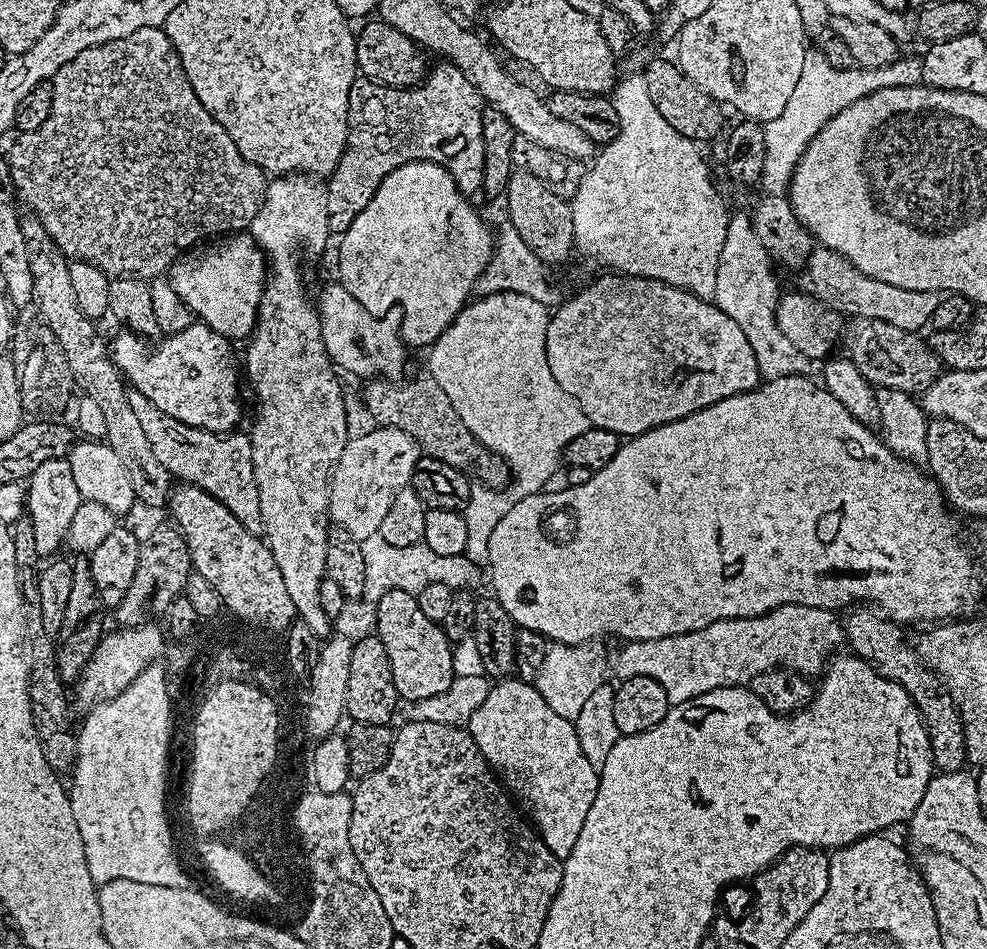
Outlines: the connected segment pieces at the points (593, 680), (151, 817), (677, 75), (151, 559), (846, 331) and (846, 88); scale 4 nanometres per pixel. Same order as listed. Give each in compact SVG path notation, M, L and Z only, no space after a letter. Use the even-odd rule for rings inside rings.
M596 642L582 644L553 643L546 654L546 662L538 670L535 678L536 689L546 698L546 706L554 710L554 714L562 714L562 718L575 722L578 714L582 714L582 705L609 679L608 656Z
M159 663L150 665L126 690L117 696L97 703L92 713L78 728L78 750L74 775L70 780L70 795L74 806L74 822L78 822L78 834L82 834L82 842L86 850L86 862L90 866L90 878L98 886L106 882L114 882L118 878L126 878L130 882L146 882L150 886L170 886L171 888L187 888L190 880L184 873L182 865L176 861L176 852L172 849L172 832L168 829L168 816L164 813L164 787L168 784L168 743L172 740L172 706L174 700L167 694L167 678L165 669Z
M652 58L643 69L642 75L646 80L647 93L650 94L655 109L679 134L695 142L712 140L716 135L717 137L721 135L725 127L724 116L720 113L721 105L711 96L706 95L701 88L694 86L694 82L690 82L690 78L681 70L679 63L672 61L671 64L668 60Z
M175 527L156 528L140 545L140 559L137 568L134 570L134 578L125 598L116 606L116 618L121 627L134 628L149 621L152 603L156 596L165 592L168 598L175 598L185 591L188 577L193 574L192 558L188 553L188 547L183 536Z
M851 317L852 321L842 328L842 345L847 359L858 366L860 373L877 389L904 391L923 394L936 381L942 371L938 357L932 352L932 345L923 335L910 330L898 330L890 322L878 322L874 318Z
M805 51L802 62L802 78L798 78L798 86L794 86L794 94L790 94L790 102L786 102L786 110L778 114L778 118L764 124L766 134L766 166L762 170L760 184L768 194L780 194L792 183L802 154L808 143L825 128L830 120L858 98L866 98L878 90L886 90L894 86L911 86L913 82L922 81L922 66L917 57L901 55L900 59L890 62L890 66L881 68L855 67L850 70L834 70L830 62L826 62L823 51Z

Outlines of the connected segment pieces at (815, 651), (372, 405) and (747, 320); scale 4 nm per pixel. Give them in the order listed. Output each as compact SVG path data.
M783 604L760 616L719 620L702 630L687 632L681 636L658 638L657 640L630 640L616 656L616 668L625 677L649 676L666 690L669 705L685 704L696 696L706 694L715 688L734 688L747 685L760 672L785 667L800 673L805 678L816 678L825 671L836 647L845 643L844 625L831 608Z
M421 370L413 380L401 378L385 380L372 378L364 388L364 404L370 415L385 428L397 428L410 436L423 455L433 456L458 470L471 474L481 485L493 490L507 489L510 483L510 465L496 452L489 452L462 422L458 410L446 398L446 390L438 386L438 378Z
M733 215L729 222L729 229L726 230L726 240L722 245L721 257L718 260L717 292L714 302L723 312L730 314L730 318L738 322L742 334L746 334L746 339L750 341L750 350L754 350L754 362L758 362L758 370L764 380L803 376L809 371L807 368L810 368L810 361L806 358L806 354L802 354L802 350L797 350L790 342L790 338L782 334L776 321L776 306L780 303L782 287L780 288L779 282L776 281L775 271L777 272L774 261L752 228L751 219L747 215Z

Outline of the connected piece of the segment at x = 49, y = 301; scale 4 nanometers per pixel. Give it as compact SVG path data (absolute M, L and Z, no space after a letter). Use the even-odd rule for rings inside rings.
M25 219L22 223L22 234L26 241L26 256L30 263L31 277L34 278L34 300L38 306L43 323L50 326L54 336L58 339L58 347L64 351L66 362L70 366L70 374L74 378L77 389L83 395L94 399L96 405L103 411L106 421L106 432L103 439L118 454L118 458L130 474L130 486L134 486L137 501L148 508L160 508L169 503L174 491L174 477L158 462L154 449L142 430L142 425L134 410L130 410L126 381L120 374L120 369L112 361L112 354L106 340L100 337L97 325L78 306L74 299L74 286L70 282L68 257L57 250L56 244L39 220Z

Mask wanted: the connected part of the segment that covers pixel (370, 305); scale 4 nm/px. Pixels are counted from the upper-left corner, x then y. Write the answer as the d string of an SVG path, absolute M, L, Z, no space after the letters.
M415 160L398 166L384 179L366 210L362 210L339 237L339 283L344 284L372 316L383 317L384 304L400 308L404 317L398 323L398 331L405 345L427 349L435 344L469 303L476 280L493 258L494 232L480 221L472 203L469 197L460 195L452 176L442 166L431 164L429 160Z

